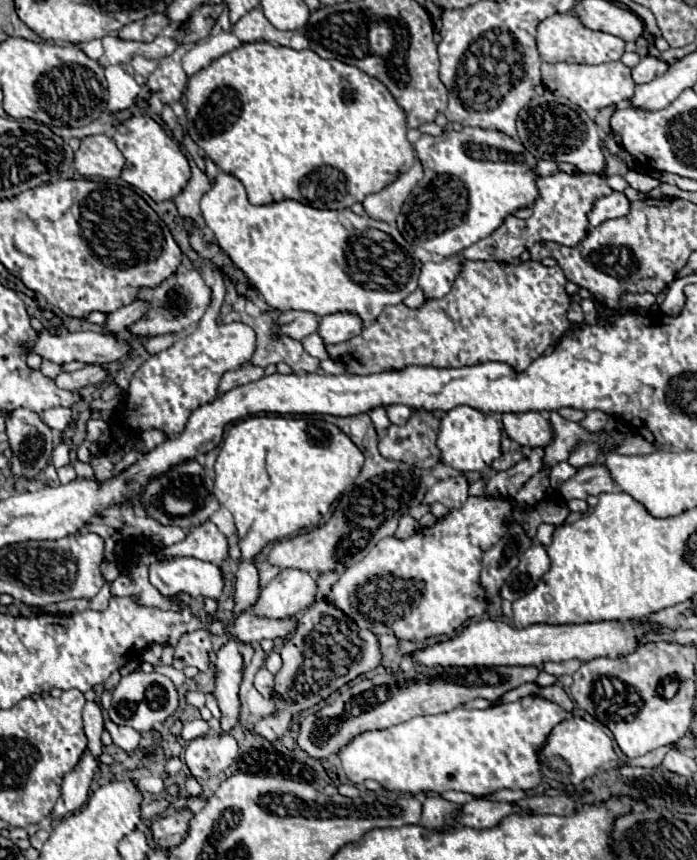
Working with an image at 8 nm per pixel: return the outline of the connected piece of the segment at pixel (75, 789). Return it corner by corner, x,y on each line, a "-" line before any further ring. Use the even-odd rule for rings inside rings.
86,749
78,765
64,775
62,795
52,810
52,819
63,818
86,803
96,767
98,767
98,759
92,757
92,753

